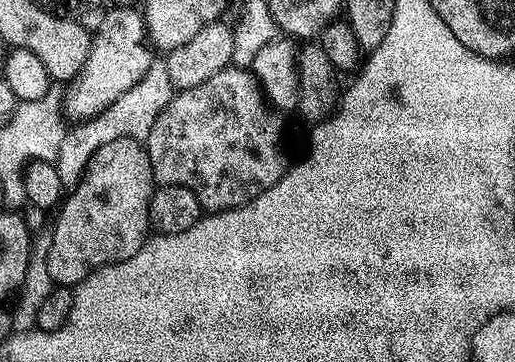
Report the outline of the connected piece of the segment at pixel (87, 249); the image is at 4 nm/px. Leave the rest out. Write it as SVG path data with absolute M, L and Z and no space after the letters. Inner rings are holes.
M118 137L111 143L105 143L105 147L101 147L101 151L93 155L93 159L89 159L78 185L66 194L65 200L58 206L59 218L51 229L53 243L49 243L47 252L52 282L59 287L74 287L102 265L111 265L115 261L124 261L137 255L151 229L149 203L156 188L157 182L151 170L149 155L140 142L131 137Z

